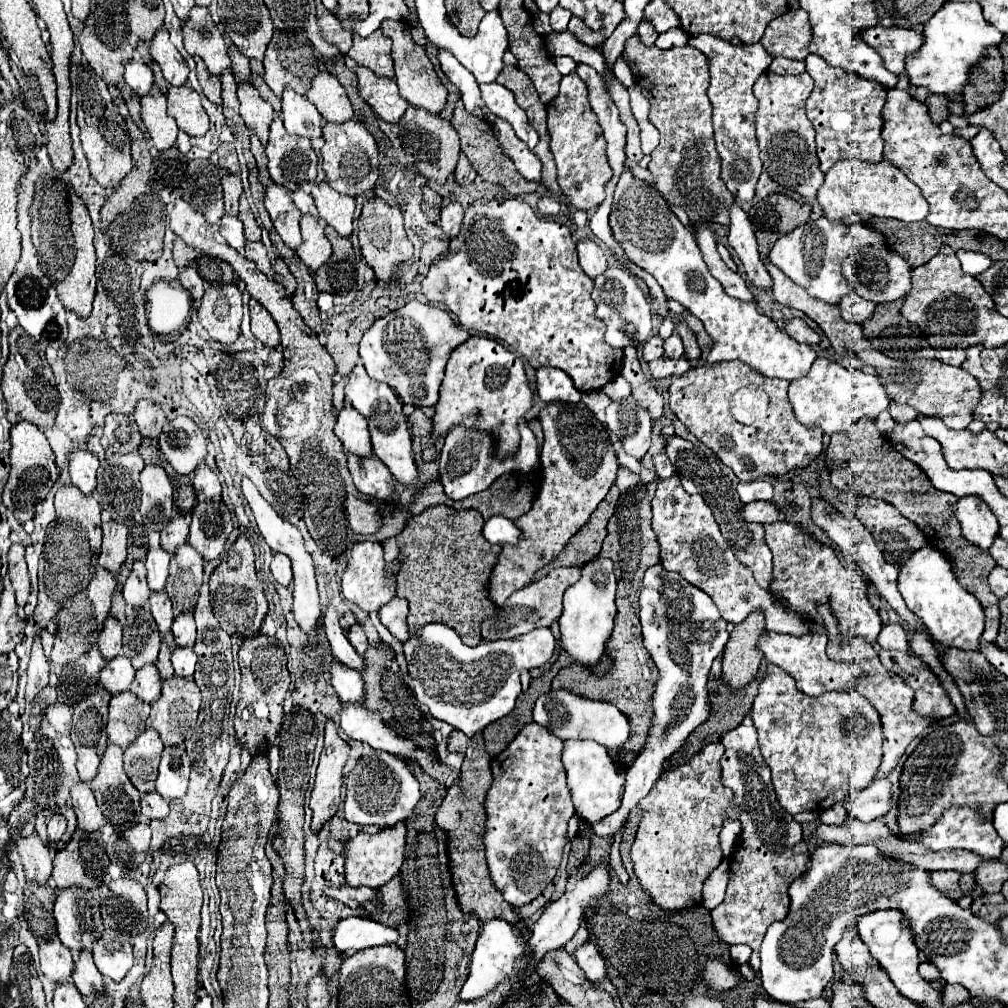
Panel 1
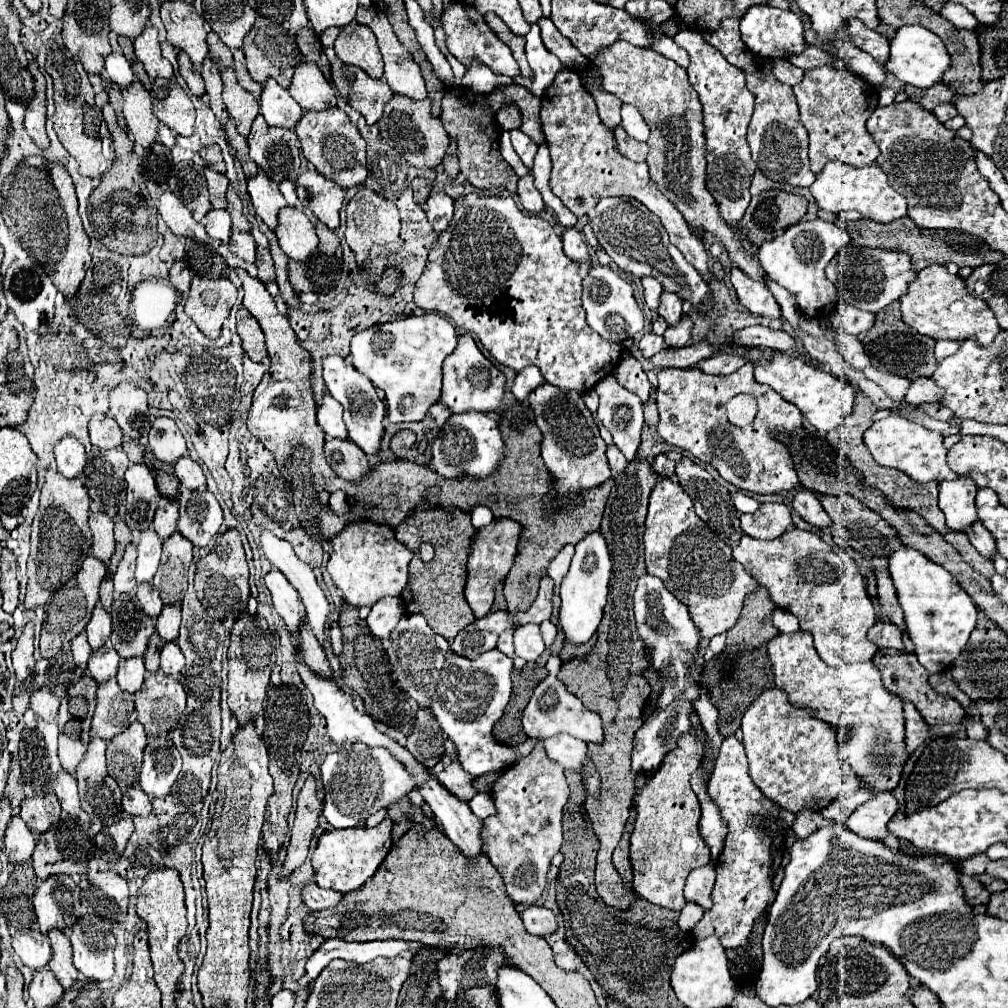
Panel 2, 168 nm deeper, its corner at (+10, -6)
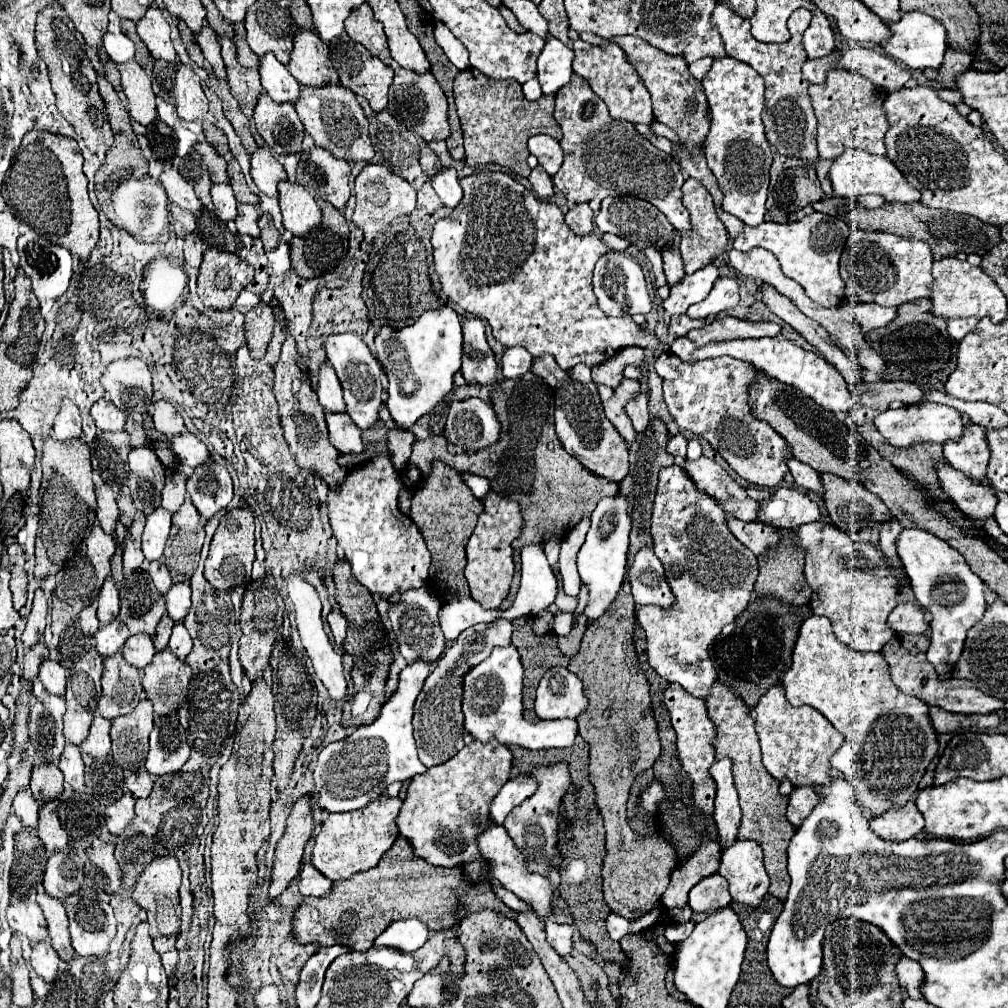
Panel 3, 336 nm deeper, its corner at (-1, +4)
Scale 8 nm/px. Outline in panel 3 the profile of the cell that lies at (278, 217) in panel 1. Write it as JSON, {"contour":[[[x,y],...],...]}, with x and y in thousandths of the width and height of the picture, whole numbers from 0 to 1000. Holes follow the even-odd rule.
{"contour":[[[257,147],[249,155],[249,177],[261,192],[275,196],[275,183],[277,179],[285,179],[285,171],[267,147]]]}

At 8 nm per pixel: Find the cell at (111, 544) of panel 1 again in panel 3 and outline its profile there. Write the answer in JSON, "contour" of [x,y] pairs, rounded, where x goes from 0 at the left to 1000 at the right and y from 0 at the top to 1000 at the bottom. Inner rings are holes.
{"contour":[[[94,476],[96,516],[102,524],[102,528],[108,528],[108,532],[114,530],[114,520],[118,516],[118,504],[116,504],[118,486],[120,484],[108,484],[106,476]]]}

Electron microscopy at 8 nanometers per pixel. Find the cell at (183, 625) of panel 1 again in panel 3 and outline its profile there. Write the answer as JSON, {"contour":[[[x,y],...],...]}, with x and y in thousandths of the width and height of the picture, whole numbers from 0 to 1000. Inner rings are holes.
{"contour":[[[188,577],[172,579],[170,585],[164,589],[164,595],[166,595],[166,609],[168,609],[168,613],[174,615],[174,617],[180,617],[188,609],[188,603],[189,603]]]}

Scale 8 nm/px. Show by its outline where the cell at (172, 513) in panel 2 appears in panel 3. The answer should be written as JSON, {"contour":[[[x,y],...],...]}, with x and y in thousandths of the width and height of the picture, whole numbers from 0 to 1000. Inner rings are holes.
{"contour":[[[166,466],[166,478],[164,478],[164,484],[162,484],[162,504],[170,510],[174,510],[180,500],[184,498],[184,472],[178,468],[178,466]]]}

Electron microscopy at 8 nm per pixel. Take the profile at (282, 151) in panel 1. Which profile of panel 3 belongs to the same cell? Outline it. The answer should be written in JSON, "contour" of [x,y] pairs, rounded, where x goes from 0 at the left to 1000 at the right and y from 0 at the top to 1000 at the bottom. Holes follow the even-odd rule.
{"contour":[[[261,91],[257,95],[251,119],[255,131],[275,155],[299,151],[303,125],[299,123],[291,103],[275,103],[265,91]]]}

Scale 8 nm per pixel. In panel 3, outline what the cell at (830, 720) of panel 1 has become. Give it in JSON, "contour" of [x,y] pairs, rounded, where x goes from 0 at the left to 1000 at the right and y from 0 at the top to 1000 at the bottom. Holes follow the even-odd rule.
{"contour":[[[777,681],[763,683],[749,700],[749,724],[755,736],[757,758],[761,766],[771,774],[783,774],[789,782],[801,778],[824,778],[824,750],[834,740],[836,730],[803,700],[785,700],[779,692]]]}

